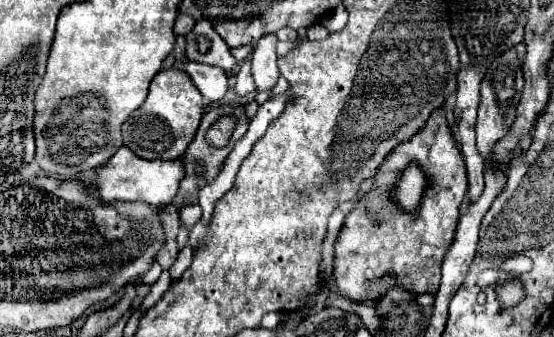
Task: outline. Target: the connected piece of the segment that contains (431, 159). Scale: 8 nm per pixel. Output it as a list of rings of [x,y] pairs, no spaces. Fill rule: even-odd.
[[[437,110],[437,114],[433,114],[433,118],[429,118],[425,124],[425,130],[419,130],[417,136],[403,142],[389,154],[389,158],[377,170],[375,188],[367,192],[367,196],[361,198],[345,218],[335,242],[333,278],[337,292],[357,304],[375,304],[395,286],[401,286],[413,294],[429,292],[431,278],[433,274],[441,274],[441,262],[455,238],[459,208],[465,192],[467,176],[459,146],[453,140],[447,118],[441,114],[441,110]],[[409,162],[417,162],[431,178],[431,186],[427,188],[415,214],[401,212],[391,200],[393,184]]]

